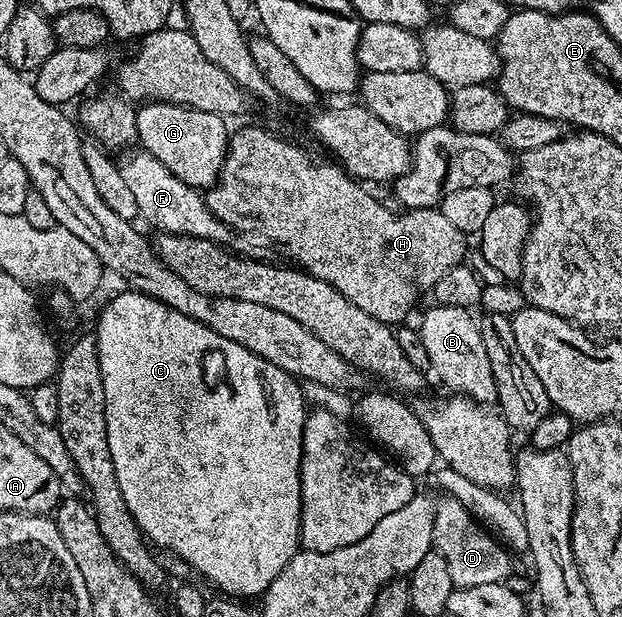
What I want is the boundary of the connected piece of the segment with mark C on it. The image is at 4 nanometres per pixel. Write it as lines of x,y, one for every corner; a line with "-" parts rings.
125,290
125,291
126,291
126,292
122,292
122,293
120,293
120,294
119,294
119,296
114,296
114,297
112,297
112,298
111,298
111,300
110,300
110,301
108,301
108,302
107,302
107,304
106,304
106,305
104,305
104,306
103,306
103,308
102,308
102,313
100,313
100,314
99,314
99,316
98,316
98,332
97,332
97,331
96,331
96,339
97,339
97,341
98,341
98,357
99,357
99,358
100,358
100,374
101,374
101,375
102,375
102,377
103,377
103,378
104,378
104,418
105,418
105,419
106,419
106,425
107,425
107,426
108,426
108,450
112,450
112,466
116,466
116,482
120,482
120,494
124,494
124,502
125,502
125,503
126,503
126,505
127,505
127,506
128,506
128,510
129,510
129,511
130,511
130,513
131,513
131,514
132,514
132,518
133,518
133,519
134,519
134,520
135,520
135,522
137,522
137,523
138,523
138,529
139,529
139,530
140,530
140,531
142,531
142,534
143,534
143,537
145,537
145,539
146,539
146,540
147,540
147,541
149,541
149,543
150,543
150,544
151,544
151,545
154,545
154,546
156,546
156,544
159,544
159,546
160,546
160,547
162,547
162,548
166,548
166,549
162,549
162,550
165,550
165,551
166,551
166,552
167,552
167,553
170,553
170,554
173,554
173,555
175,555
175,556
178,556
178,557
179,557
179,559
181,559
181,560
183,560
183,562
185,562
185,564
187,564
187,566
189,566
189,567
190,567
190,569
191,569
191,570
193,570
193,571
194,571
194,572
195,572
195,573
197,573
197,572
199,572
199,574
200,574
200,575
202,575
202,576
203,576
203,578
204,578
204,579
206,579
206,580
211,580
211,582
212,582
212,583
214,583
214,584
215,584
215,586
216,586
216,587
218,587
218,588
219,588
219,590
220,590
220,591
222,591
222,592
219,592
219,593
222,593
222,594
225,594
225,595
226,595
226,596
227,596
227,597
230,597
230,598
246,598
246,597
242,597
242,596
255,596
255,598
258,598
258,597
261,597
261,596
262,596
262,595
263,595
263,593
265,593
265,590
266,590
266,588
267,588
267,586
268,586
268,585
269,585
269,584
271,584
271,583
272,583
272,582
273,582
273,580
274,580
274,579
275,579
275,578
276,578
276,574
280,574
280,570
284,570
284,566
288,566
288,562
289,562
289,561
290,561
290,560
291,560
291,558
292,558
292,557
294,557
294,554
295,554
295,552
297,552
297,551
299,551
299,548
300,548
300,537
301,537
301,534
302,534
302,491
301,491
301,490
300,490
300,474
301,474
301,473
302,473
302,435
303,435
303,434
304,434
304,426
305,426
305,425
306,425
306,418
307,418
307,415
308,415
308,407
307,407
307,408
306,408
306,400
305,400
305,398
304,398
304,397
302,397
302,388
303,388
303,385
302,385
302,384
301,384
301,383
298,383
298,382
296,382
296,380
295,380
295,377
292,377
292,376
289,376
289,374
287,374
287,373
286,373
286,372
285,372
285,371
284,371
284,370
280,370
280,366
276,366
276,365
275,365
275,364
273,364
273,363
272,363
272,362
268,362
268,361
267,361
267,360
265,360
265,359
264,359
264,358
260,358
260,357
259,357
259,356
257,356
257,355
256,355
256,354
252,354
252,350
248,350
248,349
247,349
247,348
245,348
245,347
244,347
244,346
240,346
240,342
232,342
232,338
220,338
220,334
216,334
216,333
215,333
215,332
214,332
214,331
212,331
212,330
211,330
211,328
209,328
209,327
208,327
208,326
204,326
204,325
203,325
203,324
201,324
201,323
200,323
200,322
196,322
196,321
195,321
195,320
193,320
193,319
192,319
192,318
188,318
188,317
187,317
187,316
185,316
185,315
184,315
184,314
180,314
180,313
179,313
179,312
177,312
177,311
176,311
176,310
172,310
172,309
171,309
171,308
169,308
169,307
168,307
168,306
167,306
167,305
166,305
166,304
161,304
161,302
159,302
159,301
158,301
158,300
157,300
157,299
156,299
156,298
152,298
152,297
151,297
151,296
146,296
146,295
144,295
144,294
143,294
143,292
136,292
136,291
133,291
133,290

